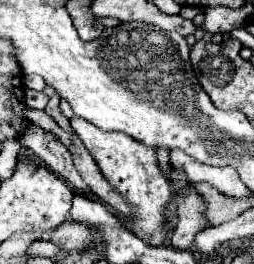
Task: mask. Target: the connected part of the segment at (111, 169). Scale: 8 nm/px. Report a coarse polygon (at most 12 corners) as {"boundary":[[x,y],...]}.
{"boundary":[[70,118],[106,180],[132,202],[126,228],[160,246],[172,186],[156,152]]}

